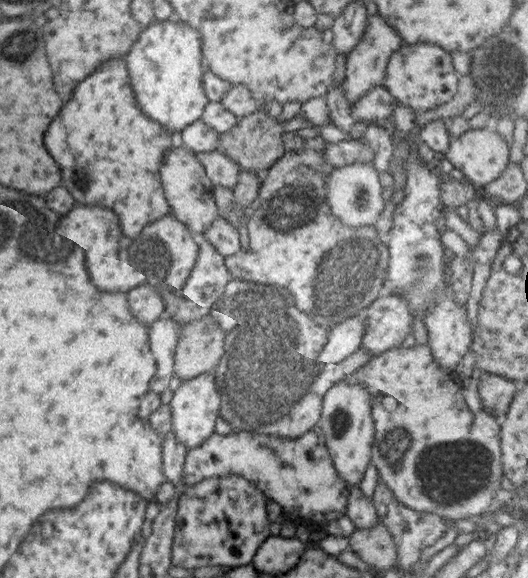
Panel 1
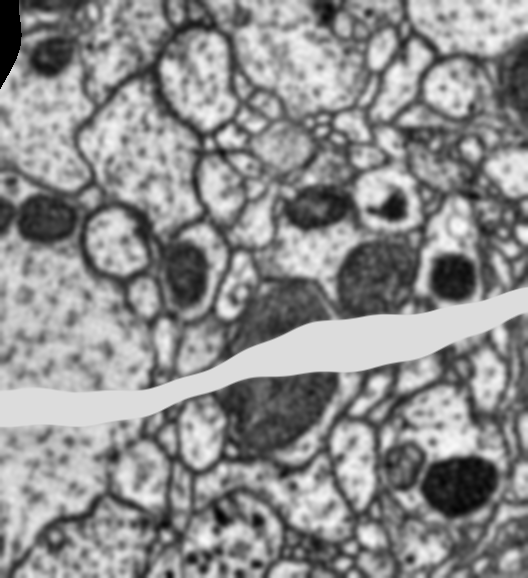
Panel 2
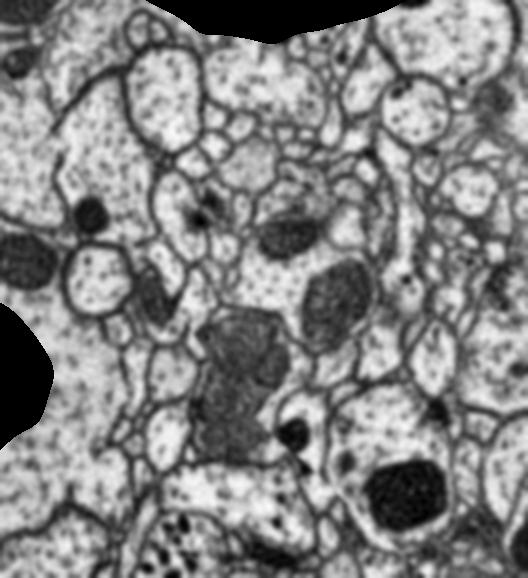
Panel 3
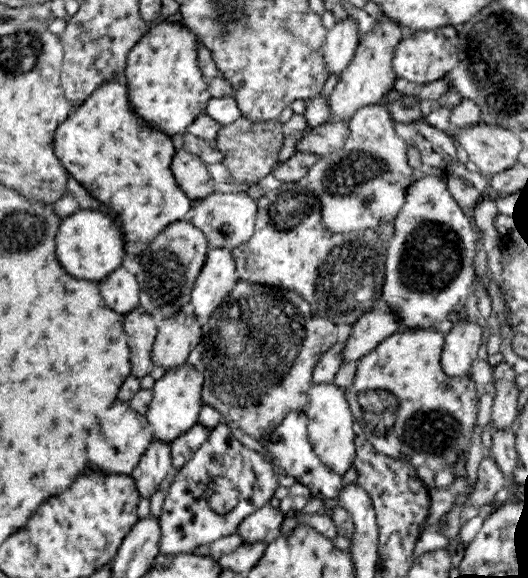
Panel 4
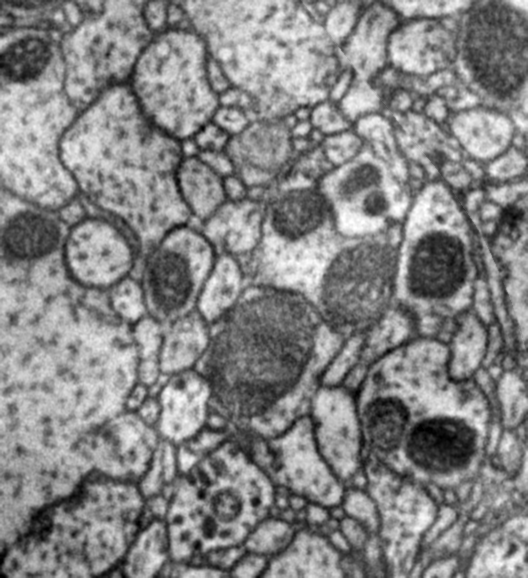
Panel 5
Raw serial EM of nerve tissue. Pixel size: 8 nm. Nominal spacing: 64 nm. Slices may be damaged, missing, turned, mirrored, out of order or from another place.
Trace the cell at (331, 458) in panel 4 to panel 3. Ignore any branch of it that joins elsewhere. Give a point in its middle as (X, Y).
(300, 442)

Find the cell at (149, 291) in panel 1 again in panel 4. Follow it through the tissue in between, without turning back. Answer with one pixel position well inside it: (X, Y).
(119, 291)

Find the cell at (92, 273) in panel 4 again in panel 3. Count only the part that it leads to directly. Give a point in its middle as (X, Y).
(98, 280)

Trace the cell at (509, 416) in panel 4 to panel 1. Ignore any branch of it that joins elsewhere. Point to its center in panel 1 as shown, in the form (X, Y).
(495, 393)

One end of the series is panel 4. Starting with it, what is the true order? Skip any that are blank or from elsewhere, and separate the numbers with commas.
4, 5, 2, 1, 3

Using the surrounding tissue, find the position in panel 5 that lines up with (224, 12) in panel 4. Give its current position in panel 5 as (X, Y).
(230, 22)

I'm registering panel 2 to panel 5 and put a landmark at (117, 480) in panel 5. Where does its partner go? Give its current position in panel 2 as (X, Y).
(132, 508)

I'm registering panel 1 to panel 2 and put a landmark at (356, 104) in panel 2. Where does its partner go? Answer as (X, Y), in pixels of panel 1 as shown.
(321, 95)

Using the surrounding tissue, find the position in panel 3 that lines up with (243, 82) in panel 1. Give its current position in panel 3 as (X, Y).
(237, 111)

